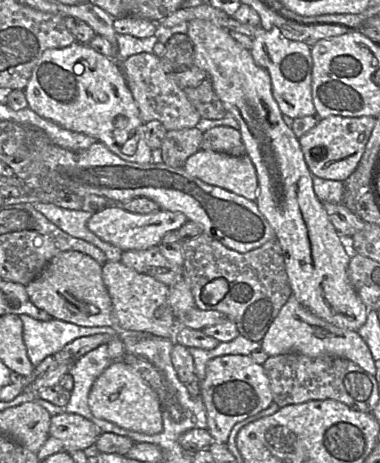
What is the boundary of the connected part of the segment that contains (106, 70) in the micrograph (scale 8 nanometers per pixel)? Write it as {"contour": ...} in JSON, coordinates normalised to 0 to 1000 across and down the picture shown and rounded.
{"contour":[[[203,89],[171,104],[118,108],[87,145],[76,177],[63,192],[74,233],[168,279],[218,287],[271,309],[292,328],[332,346],[366,354],[397,350],[400,322],[384,307],[376,261],[339,194],[316,140],[234,97]]]}

